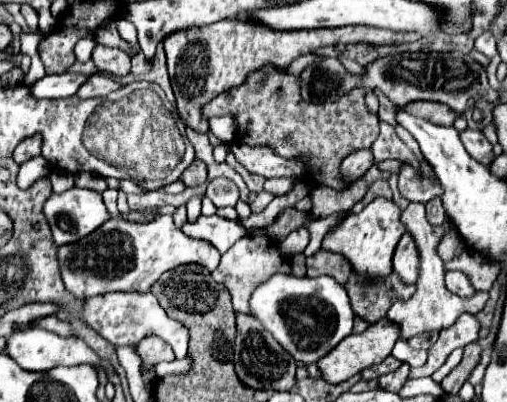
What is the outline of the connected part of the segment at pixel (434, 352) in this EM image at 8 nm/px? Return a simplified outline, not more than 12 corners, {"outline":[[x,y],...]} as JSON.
{"outline":[[462,313],[428,349],[408,379],[431,376],[456,347],[476,341],[480,323]]}

